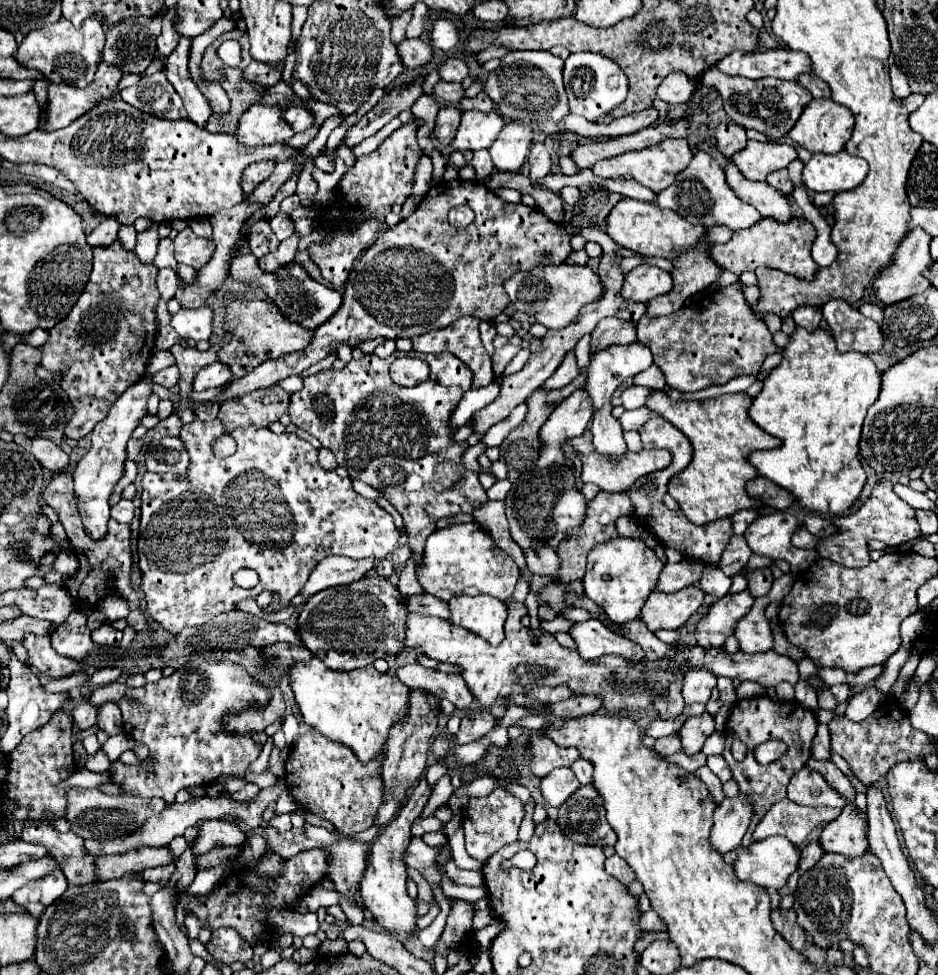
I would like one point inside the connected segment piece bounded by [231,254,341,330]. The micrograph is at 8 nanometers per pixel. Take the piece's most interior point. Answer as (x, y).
(302, 299)

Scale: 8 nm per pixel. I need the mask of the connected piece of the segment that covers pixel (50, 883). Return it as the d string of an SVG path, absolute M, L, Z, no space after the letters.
M61 870L49 872L43 880L35 880L31 884L25 884L19 888L19 892L13 894L15 904L23 906L31 916L41 916L47 906L51 906L63 892L67 890L67 878Z

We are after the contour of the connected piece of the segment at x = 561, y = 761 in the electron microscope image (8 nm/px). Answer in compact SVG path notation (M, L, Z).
M533 734L529 740L529 768L533 776L545 778L553 768L569 766L579 758L579 752L575 748L561 748L547 736Z

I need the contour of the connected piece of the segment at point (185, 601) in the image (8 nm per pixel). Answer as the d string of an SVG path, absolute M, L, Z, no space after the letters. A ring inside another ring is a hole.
M211 420L211 422L191 422L185 424L181 430L181 440L185 442L185 448L191 456L191 466L187 470L187 476L173 476L173 474L151 474L147 472L143 476L143 494L141 494L141 530L139 530L139 542L137 542L137 552L139 552L139 568L143 572L143 582L141 582L141 590L145 594L145 604L147 604L147 612L169 632L179 634L183 628L193 628L193 626L203 626L205 622L209 622L211 618L231 612L237 608L237 604L245 598L257 598L263 590L269 590L273 594L281 596L281 604L289 604L303 588L303 584L307 582L307 576L311 574L311 568L315 568L315 564L319 564L319 560L331 556L331 554L343 554L349 558L385 558L389 552L393 552L397 548L397 540L399 540L399 530L393 524L393 516L383 510L375 500L363 498L359 496L353 486L351 486L351 478L341 478L337 472L333 470L323 470L317 462L317 450L301 440L297 434L273 434L269 428L235 428L231 432L231 436L237 440L237 452L231 458L219 460L213 456L211 452L211 444L225 432L223 424L219 420ZM245 566L255 566L255 572L259 574L259 584L253 590L243 590L233 582L233 574Z

